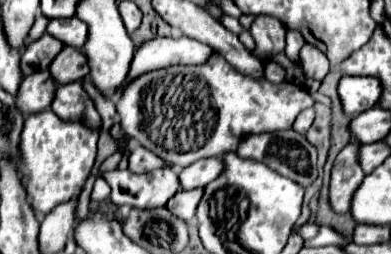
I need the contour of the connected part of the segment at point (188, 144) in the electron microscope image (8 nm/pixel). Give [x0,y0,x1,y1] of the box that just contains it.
[115,54,315,168]

